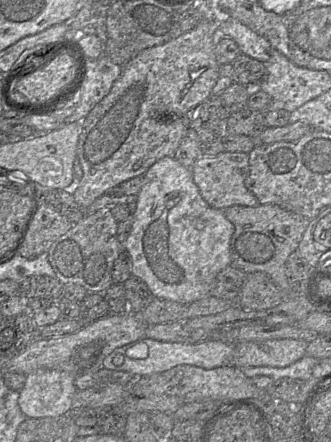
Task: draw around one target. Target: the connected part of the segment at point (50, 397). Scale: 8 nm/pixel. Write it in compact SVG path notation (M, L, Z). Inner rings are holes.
M38 369L26 375L18 404L27 418L58 417L72 409L77 375L66 371Z

